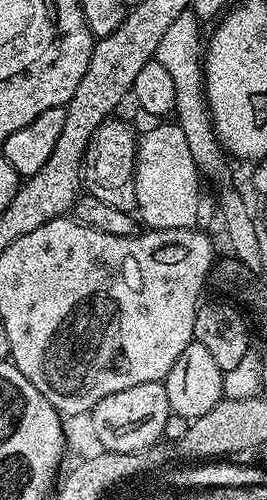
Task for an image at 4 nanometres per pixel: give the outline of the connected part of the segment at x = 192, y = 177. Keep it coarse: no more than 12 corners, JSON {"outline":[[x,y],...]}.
{"outline":[[166,120],[137,139],[147,229],[195,227],[202,178]]}

